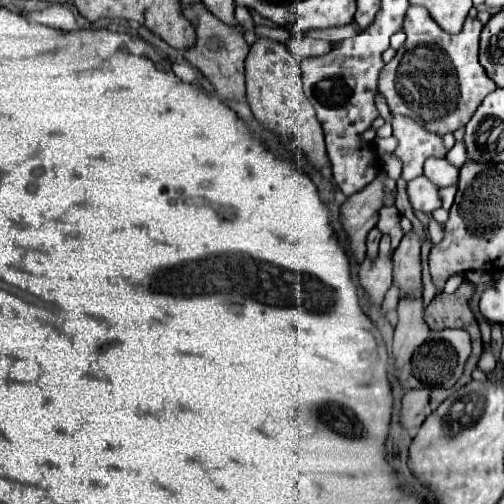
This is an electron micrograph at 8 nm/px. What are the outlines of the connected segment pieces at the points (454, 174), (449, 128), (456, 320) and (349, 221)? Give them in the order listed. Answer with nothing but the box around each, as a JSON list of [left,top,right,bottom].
[[424,158,458,188],[378,6,498,136],[426,282,482,370],[340,174,386,264]]

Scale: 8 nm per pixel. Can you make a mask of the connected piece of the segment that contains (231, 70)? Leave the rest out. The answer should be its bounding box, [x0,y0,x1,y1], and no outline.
[184,4,250,100]

